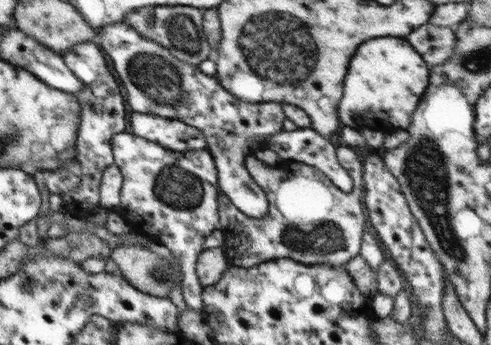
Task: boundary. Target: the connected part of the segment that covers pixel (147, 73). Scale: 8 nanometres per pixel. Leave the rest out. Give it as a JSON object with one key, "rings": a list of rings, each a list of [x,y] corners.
{"rings":[[[126,22],[104,28],[99,33],[99,37],[102,37],[100,47],[108,53],[110,62],[113,62],[113,69],[117,71],[117,76],[124,84],[129,107],[134,112],[178,119],[199,129],[207,141],[207,151],[215,160],[219,172],[220,191],[223,195],[227,195],[245,215],[257,219],[265,217],[269,210],[267,193],[260,184],[253,180],[247,168],[247,158],[258,150],[269,147],[269,141],[273,135],[283,131],[283,120],[286,115],[282,104],[277,102],[249,103],[237,99],[237,96],[228,92],[215,76],[210,77],[202,73],[198,66],[178,59],[169,48],[162,47],[156,41],[148,39]]]}

